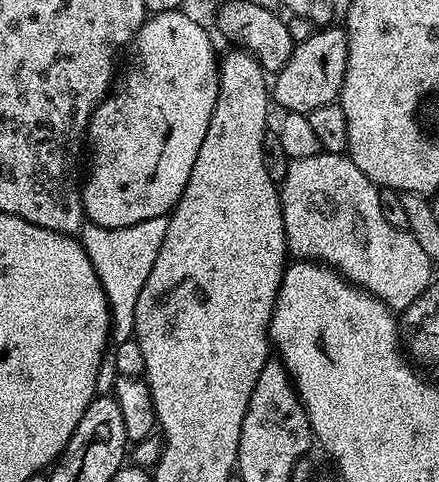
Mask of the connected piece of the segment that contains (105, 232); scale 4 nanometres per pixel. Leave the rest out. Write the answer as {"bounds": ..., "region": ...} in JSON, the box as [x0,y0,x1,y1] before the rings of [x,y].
{"bounds":[78,216,168,342],"region":[[[163,216],[142,219],[142,223],[134,223],[130,227],[102,227],[88,223],[78,234],[80,246],[86,251],[94,267],[94,275],[98,275],[98,283],[102,283],[102,291],[108,300],[113,342],[133,340],[136,331],[134,307],[138,307],[138,295],[142,295],[146,278],[150,271],[154,271],[154,259],[158,259],[158,251],[162,251],[167,226],[168,217]]]}

